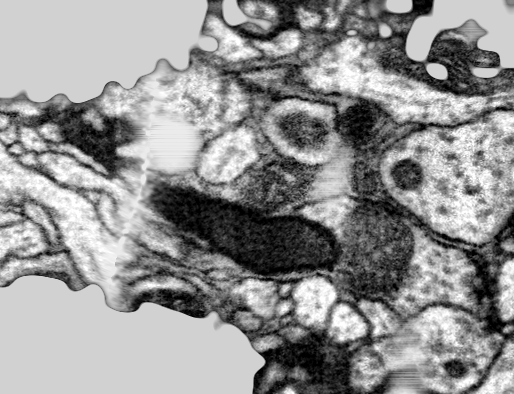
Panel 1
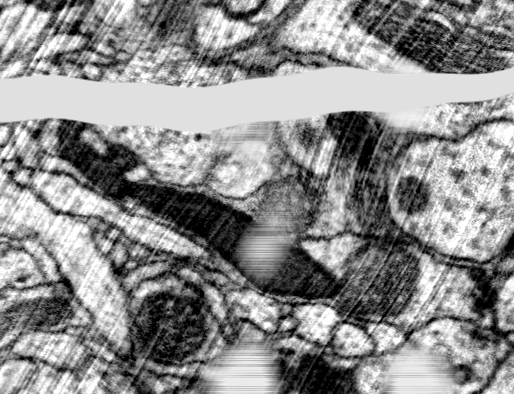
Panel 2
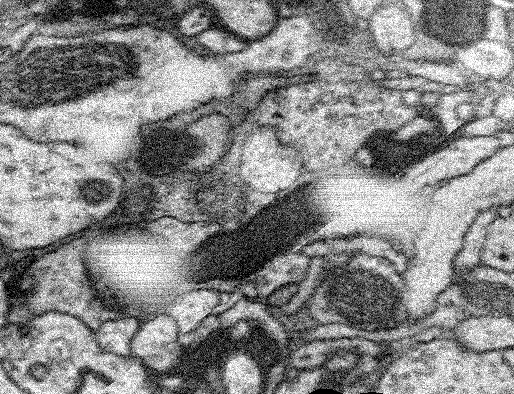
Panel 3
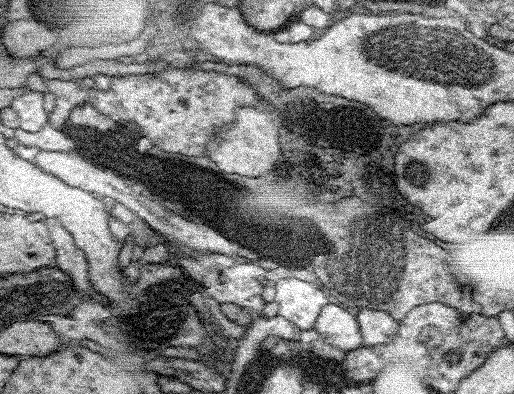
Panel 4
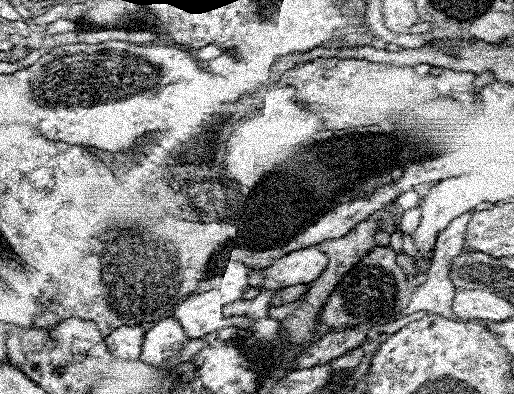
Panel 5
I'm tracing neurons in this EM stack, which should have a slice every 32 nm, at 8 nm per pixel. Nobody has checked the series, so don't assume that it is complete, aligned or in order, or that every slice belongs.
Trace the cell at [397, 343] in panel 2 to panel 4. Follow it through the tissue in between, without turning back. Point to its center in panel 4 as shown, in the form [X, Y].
[375, 327]

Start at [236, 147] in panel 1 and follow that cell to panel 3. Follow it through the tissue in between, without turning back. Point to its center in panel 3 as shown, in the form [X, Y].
[268, 167]

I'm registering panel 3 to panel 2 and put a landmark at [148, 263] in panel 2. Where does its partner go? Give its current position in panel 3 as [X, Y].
[376, 241]

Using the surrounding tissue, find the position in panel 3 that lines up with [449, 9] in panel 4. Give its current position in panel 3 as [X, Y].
[41, 28]

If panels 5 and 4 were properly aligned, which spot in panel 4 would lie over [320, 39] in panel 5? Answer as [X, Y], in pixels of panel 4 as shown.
[211, 52]

